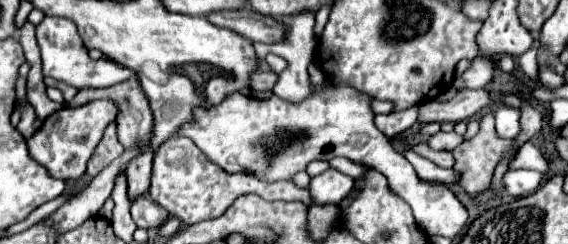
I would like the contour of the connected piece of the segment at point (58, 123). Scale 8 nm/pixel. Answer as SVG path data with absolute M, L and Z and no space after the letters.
M94 100L78 108L62 108L48 116L36 134L28 140L28 152L38 164L48 170L52 178L80 178L86 170L86 156L92 156L94 146L104 134L104 128L116 118L116 114L116 106L110 100Z

